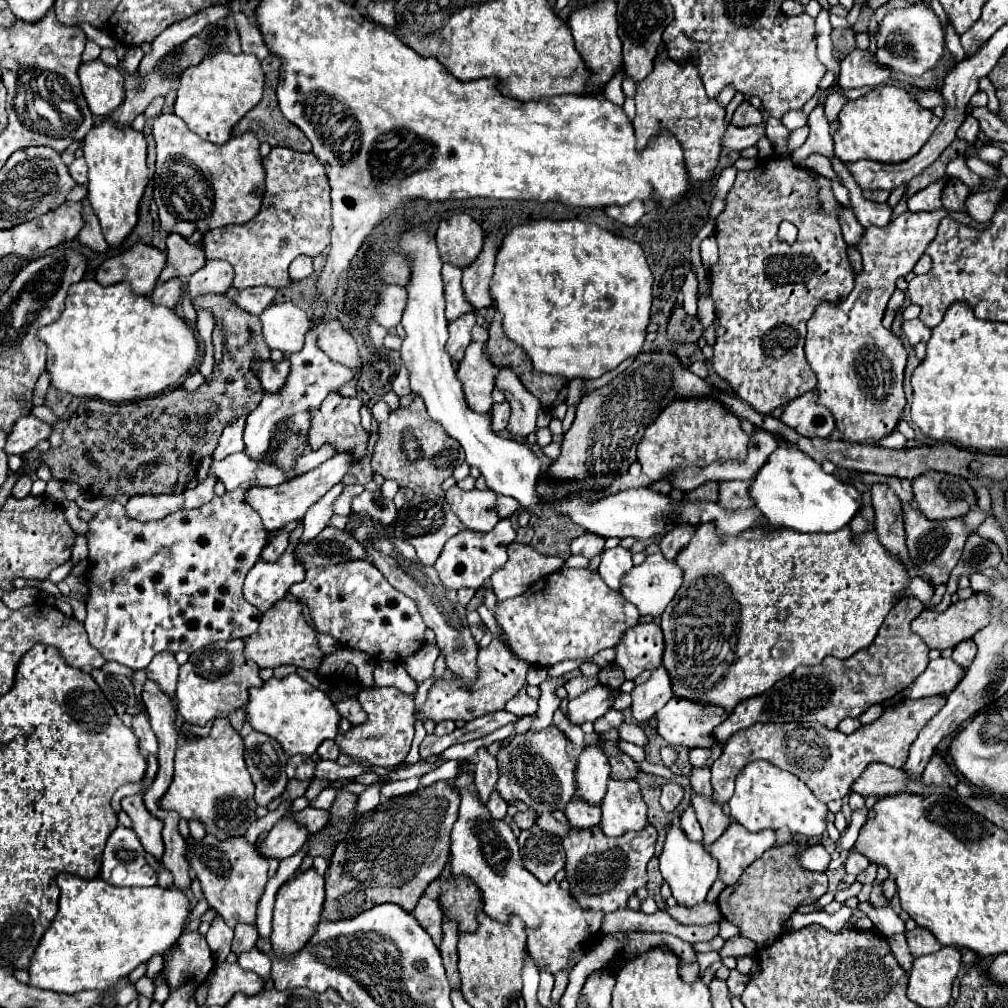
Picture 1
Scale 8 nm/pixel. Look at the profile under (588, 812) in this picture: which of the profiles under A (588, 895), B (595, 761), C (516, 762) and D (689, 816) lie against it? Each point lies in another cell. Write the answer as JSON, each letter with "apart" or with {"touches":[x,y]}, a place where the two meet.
{"A":{"touches":[585,828]},"B":{"touches":[586,800]},"C":{"touches":[568,800]},"D":"apart"}

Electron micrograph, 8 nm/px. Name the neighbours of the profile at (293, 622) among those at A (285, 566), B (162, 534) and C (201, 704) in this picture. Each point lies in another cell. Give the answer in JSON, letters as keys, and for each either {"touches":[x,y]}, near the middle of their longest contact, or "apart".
{"A":{"touches":[274,604]},"B":{"touches":[257,627]},"C":{"touches":[247,657]}}

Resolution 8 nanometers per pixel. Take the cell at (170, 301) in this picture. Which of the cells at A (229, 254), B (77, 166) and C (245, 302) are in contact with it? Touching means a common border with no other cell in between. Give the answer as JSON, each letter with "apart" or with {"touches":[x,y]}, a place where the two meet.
{"A":"apart","B":"apart","C":"apart"}

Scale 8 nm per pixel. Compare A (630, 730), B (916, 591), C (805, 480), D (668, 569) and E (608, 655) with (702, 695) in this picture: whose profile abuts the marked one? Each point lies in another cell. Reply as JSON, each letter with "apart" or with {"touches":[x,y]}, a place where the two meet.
{"A":"apart","B":{"touches":[907,585]},"C":{"touches":[812,532]},"D":{"touches":[678,588]},"E":"apart"}

